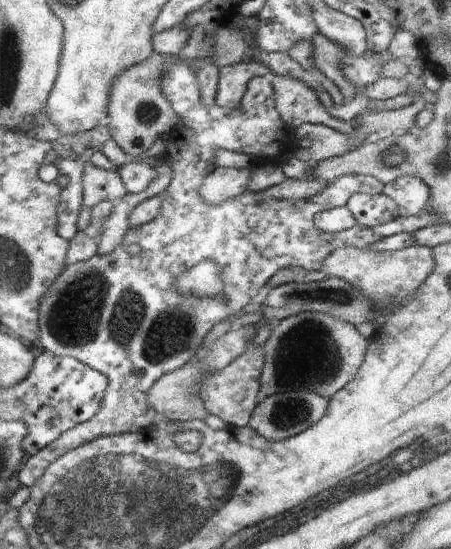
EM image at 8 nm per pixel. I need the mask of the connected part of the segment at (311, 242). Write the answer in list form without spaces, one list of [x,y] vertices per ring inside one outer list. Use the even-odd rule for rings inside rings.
[[[177,61],[164,66],[162,91],[174,113],[183,122],[183,128],[175,128],[175,136],[168,136],[175,140],[175,148],[171,148],[171,156],[167,156],[167,164],[171,165],[173,174],[166,188],[159,216],[151,222],[130,227],[122,244],[113,252],[97,254],[89,260],[66,266],[42,296],[39,305],[38,340],[44,350],[55,356],[76,358],[80,363],[102,372],[108,378],[106,393],[99,410],[89,420],[66,430],[59,438],[23,461],[17,470],[23,487],[33,486],[46,472],[46,468],[62,454],[101,435],[134,433],[145,427],[167,429],[172,420],[148,405],[148,390],[153,383],[164,374],[181,368],[199,354],[215,324],[239,315],[278,270],[289,267],[309,272],[314,262],[324,262],[335,249],[343,247],[343,244],[351,244],[353,230],[347,229],[338,233],[319,230],[314,223],[315,215],[331,209],[345,208],[348,198],[357,193],[385,193],[397,203],[401,217],[415,216],[426,210],[430,188],[418,176],[409,175],[396,178],[386,185],[369,175],[345,175],[333,179],[320,193],[307,200],[277,200],[265,197],[258,201],[255,200],[254,193],[247,191],[219,206],[211,206],[203,200],[200,188],[212,169],[215,150],[245,152],[250,158],[261,156],[273,160],[277,152],[281,154],[281,148],[287,144],[289,134],[285,132],[285,123],[277,112],[274,86],[264,76],[253,77],[247,83],[242,103],[238,107],[224,108],[215,104],[211,108],[205,108],[200,104],[195,71],[186,62]],[[131,244],[137,244],[141,248],[139,254],[131,256],[127,252],[127,247]],[[204,260],[215,261],[221,265],[220,275],[224,280],[222,290],[215,297],[180,293],[174,285],[176,278]]]

